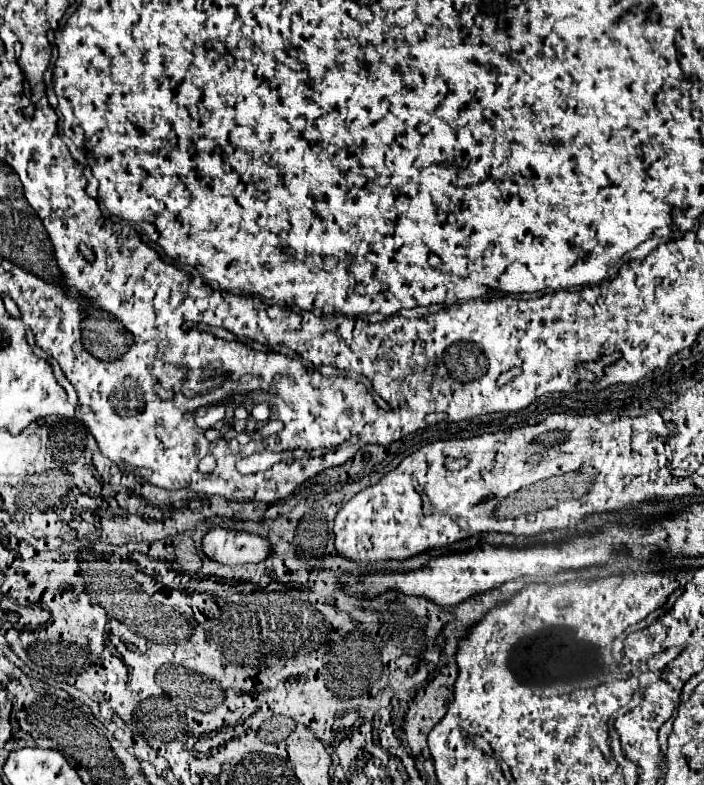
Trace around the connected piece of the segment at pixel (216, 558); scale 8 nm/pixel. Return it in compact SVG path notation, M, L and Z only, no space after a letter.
M213 526L203 536L201 546L205 558L219 564L257 564L273 554L271 542L265 536L225 526Z

